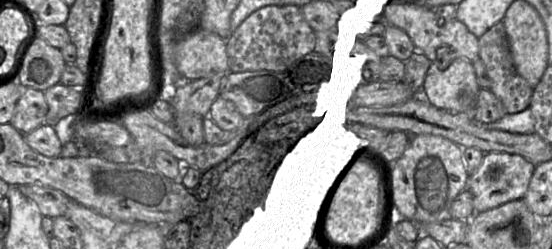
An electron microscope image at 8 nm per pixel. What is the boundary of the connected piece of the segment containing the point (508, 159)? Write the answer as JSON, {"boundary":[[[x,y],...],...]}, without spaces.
{"boundary":[[[488,152],[484,154],[478,169],[468,177],[466,189],[473,195],[475,213],[496,208],[507,202],[523,199],[535,165],[518,154],[506,152]]]}

